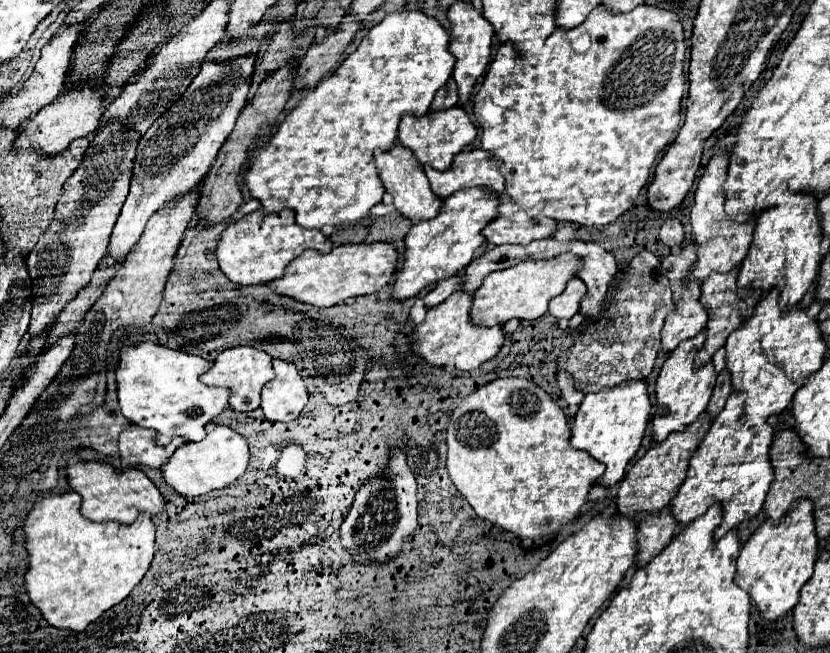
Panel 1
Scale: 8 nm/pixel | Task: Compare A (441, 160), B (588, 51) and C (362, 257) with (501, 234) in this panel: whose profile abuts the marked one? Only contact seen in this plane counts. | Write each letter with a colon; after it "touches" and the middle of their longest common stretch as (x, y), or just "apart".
A: apart
B: touches (534, 209)
C: apart

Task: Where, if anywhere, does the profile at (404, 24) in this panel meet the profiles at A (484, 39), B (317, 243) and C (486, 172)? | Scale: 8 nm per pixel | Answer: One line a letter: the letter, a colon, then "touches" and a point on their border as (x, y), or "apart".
A: touches (451, 53)
B: touches (294, 217)
C: apart

